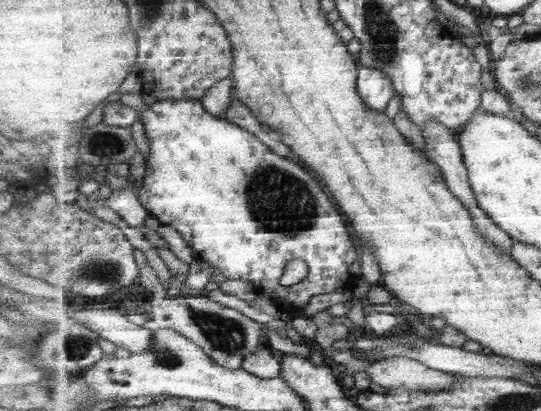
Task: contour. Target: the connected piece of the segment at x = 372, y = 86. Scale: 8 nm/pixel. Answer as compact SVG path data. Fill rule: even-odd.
M360 66L357 88L370 109L375 109L375 111L384 111L388 107L388 103L394 99L393 82L386 71Z

